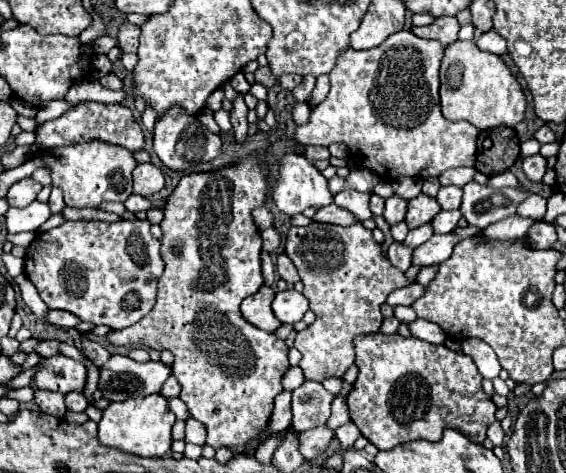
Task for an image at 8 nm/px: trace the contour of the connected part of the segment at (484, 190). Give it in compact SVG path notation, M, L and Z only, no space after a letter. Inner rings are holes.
M468 182L464 188L462 196L462 214L468 220L468 224L486 228L502 218L514 216L518 204L528 198L526 192L516 190L516 188L490 188L490 186L480 186L478 182Z

